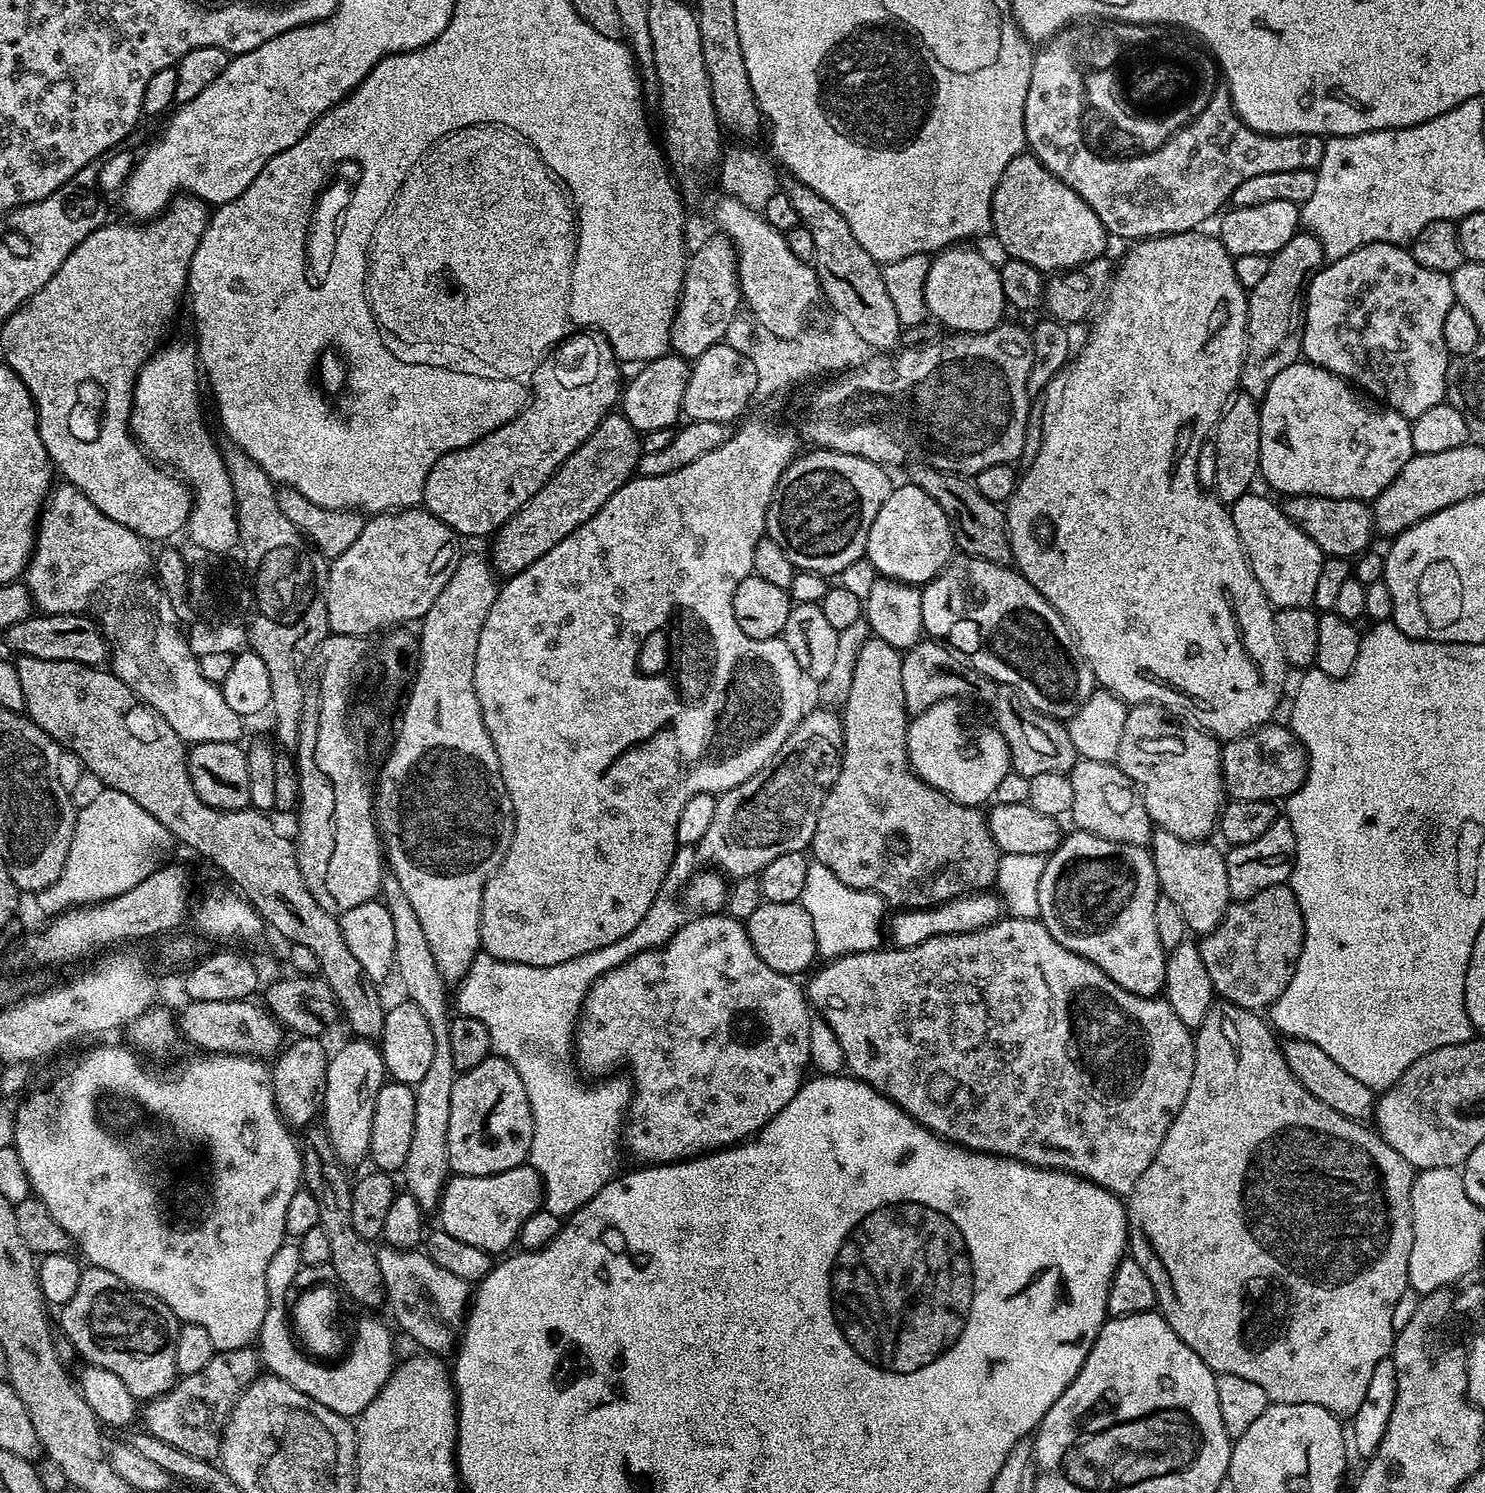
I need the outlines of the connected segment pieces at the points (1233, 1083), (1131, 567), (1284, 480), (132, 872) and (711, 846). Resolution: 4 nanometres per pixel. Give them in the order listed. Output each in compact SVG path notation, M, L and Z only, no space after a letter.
M1216 998L1213 999L1210 1010L1206 1010L1206 1018L1202 1018L1199 1028L1195 1029L1194 1078L1190 1078L1190 1090L1186 1090L1186 1102L1182 1102L1178 1114L1170 1122L1170 1126L1166 1130L1166 1138L1162 1138L1162 1146L1158 1146L1158 1154L1154 1154L1150 1166L1146 1166L1146 1170L1142 1170L1142 1178L1138 1178L1138 1182L1134 1182L1132 1191L1126 1197L1127 1247L1130 1249L1131 1259L1136 1260L1138 1266L1142 1266L1142 1274L1146 1274L1146 1278L1150 1278L1150 1282L1154 1286L1160 1315L1174 1330L1174 1334L1178 1334L1178 1338L1182 1338L1182 1342L1186 1342L1186 1346L1190 1346L1190 1350L1194 1350L1194 1354L1198 1354L1198 1358L1202 1358L1202 1362L1206 1362L1208 1369L1217 1374L1238 1374L1238 1378L1246 1378L1249 1382L1255 1382L1258 1386L1262 1386L1262 1390L1266 1390L1268 1399L1273 1404L1322 1406L1337 1418L1345 1418L1344 1416L1352 1418L1366 1397L1366 1388L1370 1378L1373 1377L1374 1366L1377 1366L1382 1359L1390 1356L1392 1343L1396 1341L1397 1333L1392 1325L1394 1322L1394 1305L1398 1303L1398 1298L1402 1298L1402 1294L1409 1287L1408 1263L1412 1249L1410 1190L1412 1189L1414 1169L1412 1165L1405 1162L1402 1154L1398 1154L1398 1150L1390 1147L1371 1127L1338 1114L1338 1110L1330 1110L1330 1106L1326 1106L1326 1102L1314 1098L1314 1094L1310 1094L1310 1090L1306 1090L1306 1086L1302 1086L1302 1082L1298 1082L1298 1078L1294 1078L1294 1074L1284 1057L1284 1049L1277 1033L1270 1027L1269 1021L1265 1017L1263 1020L1260 1016L1263 1015L1257 1014L1251 1008L1243 1008L1237 1004L1232 1004L1229 1000Z
M1204 230L1154 236L1133 243L1129 248L1132 249L1115 269L1106 293L1108 309L1097 318L1092 337L1081 350L1080 357L1071 361L1063 377L1060 405L1040 440L1040 449L1032 465L1022 472L1011 500L1007 501L1006 527L1012 558L1016 571L1023 574L1030 586L1045 596L1050 606L1054 606L1054 610L1068 623L1080 653L1103 691L1113 692L1129 706L1158 704L1169 710L1189 708L1191 719L1199 727L1227 742L1261 728L1275 717L1272 715L1280 704L1280 695L1290 673L1282 646L1278 646L1272 603L1250 570L1238 530L1234 530L1231 511L1211 493L1202 492L1196 478L1200 472L1200 447L1207 436L1209 439L1213 435L1221 412L1240 382L1245 333L1248 331L1248 292L1242 282L1238 282L1238 274L1234 274L1234 258L1226 246L1222 246L1215 235L1207 236Z
M1297 362L1294 366L1286 366L1274 382L1270 382L1270 390L1266 390L1264 399L1259 401L1260 405L1260 470L1259 475L1276 492L1281 492L1281 497L1289 496L1325 496L1326 498L1350 498L1351 500L1362 500L1371 502L1394 482L1394 478L1410 462L1414 455L1412 451L1412 426L1410 421L1402 414L1398 414L1393 408L1381 406L1375 399L1361 394L1355 387L1350 386L1349 381L1342 376L1335 376L1330 370L1326 370L1317 364Z
M105 788L90 806L77 811L66 866L62 866L58 882L35 893L34 900L45 912L45 917L51 918L70 908L100 904L118 894L126 894L126 890L134 890L142 878L156 871L156 859L171 844L174 844L172 833L162 826L162 822L158 822L158 818L154 818L154 814L146 814L134 798L113 788Z
M832 710L819 711L805 711L798 726L794 726L786 742L782 742L774 758L770 758L770 762L766 762L758 774L716 796L710 826L704 837L694 845L695 859L704 863L701 865L715 866L728 878L756 876L766 866L770 866L774 858L782 854L804 852L811 845L820 807L828 789L834 786L838 778L840 757L844 751L844 725L841 717Z

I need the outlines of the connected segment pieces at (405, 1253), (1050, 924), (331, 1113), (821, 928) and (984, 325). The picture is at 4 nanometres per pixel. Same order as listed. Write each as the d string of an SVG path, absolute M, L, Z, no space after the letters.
M380 1246L376 1248L376 1257L378 1270L382 1270L386 1308L396 1319L395 1327L408 1332L409 1338L421 1344L425 1353L451 1353L470 1307L469 1281L450 1274L450 1270L442 1270L420 1250Z
M1072 830L1069 836L1067 833L1067 835L1061 839L1060 845L1056 847L1055 852L1051 853L1051 855L1045 859L1042 878L1041 881L1038 882L1038 918L1044 923L1046 930L1050 930L1050 934L1053 936L1054 942L1058 942L1058 946L1066 946L1066 950L1070 950L1074 954L1078 954L1082 958L1094 962L1094 966L1098 966L1098 970L1102 970L1111 980L1118 982L1118 986L1122 986L1126 990L1130 990L1139 996L1159 997L1164 990L1164 961L1166 959L1166 950L1158 942L1158 930L1154 927L1154 906L1161 895L1158 874L1154 870L1152 854L1148 848L1130 846L1122 842L1110 842L1106 838L1095 836L1089 832Z
M348 1038L337 1052L329 1055L322 1126L330 1134L334 1154L341 1164L351 1166L368 1156L370 1126L374 1126L374 1102L378 1102L378 1090L382 1090L385 1082L384 1056L371 1040Z
M812 862L806 870L806 886L798 901L814 922L816 950L821 957L849 956L851 952L874 952L881 947L880 919L886 905L878 894L846 886L826 866Z
M966 244L949 246L930 261L923 293L929 315L952 332L984 333L999 325L1006 309L1000 271L982 253Z

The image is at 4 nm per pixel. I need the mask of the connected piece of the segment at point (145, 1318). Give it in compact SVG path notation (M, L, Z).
M85 1267L80 1274L78 1282L78 1291L74 1293L74 1298L70 1298L70 1302L66 1302L60 1309L60 1324L58 1320L58 1328L62 1331L63 1339L72 1343L75 1355L81 1356L84 1362L98 1366L102 1370L110 1370L110 1374L118 1374L118 1378L122 1378L122 1382L126 1382L126 1390L130 1390L130 1394L136 1397L137 1401L147 1402L153 1400L155 1396L161 1396L164 1392L169 1392L178 1379L178 1373L174 1366L174 1346L178 1338L178 1330L181 1321L177 1320L175 1314L170 1310L170 1306L166 1306L158 1298L154 1298L150 1294L146 1294L142 1290L134 1290L126 1282L122 1282L122 1278L118 1278L114 1274L110 1274L110 1270L105 1268Z

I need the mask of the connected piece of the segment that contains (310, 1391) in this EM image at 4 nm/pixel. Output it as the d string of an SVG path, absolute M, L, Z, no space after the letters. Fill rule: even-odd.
M276 1302L269 1303L266 1318L262 1318L260 1327L258 1355L263 1367L268 1369L271 1375L290 1382L290 1386L294 1386L294 1390L302 1390L302 1394L322 1402L322 1406L326 1406L338 1414L349 1418L359 1417L360 1412L366 1410L366 1406L370 1406L370 1402L374 1402L378 1390L382 1390L382 1386L388 1381L388 1375L392 1373L394 1367L394 1359L392 1360L393 1329L391 1327L388 1329L376 1317L376 1314L361 1315L359 1320L364 1324L364 1329L360 1332L360 1344L356 1344L356 1352L346 1352L343 1359L336 1362L341 1362L341 1364L327 1368L324 1365L327 1363L309 1358L298 1347L297 1341L290 1331L289 1309L283 1308Z

